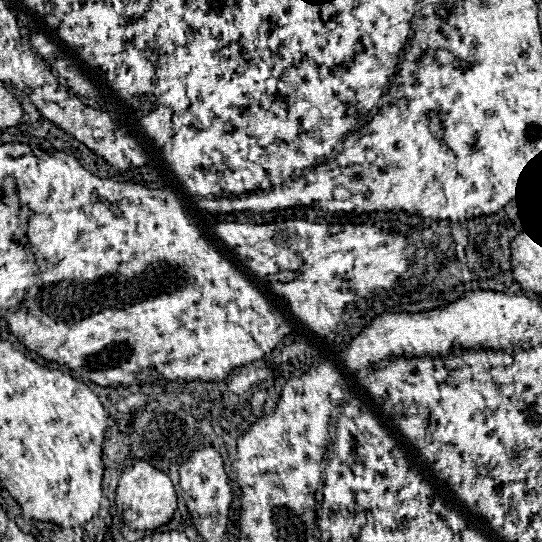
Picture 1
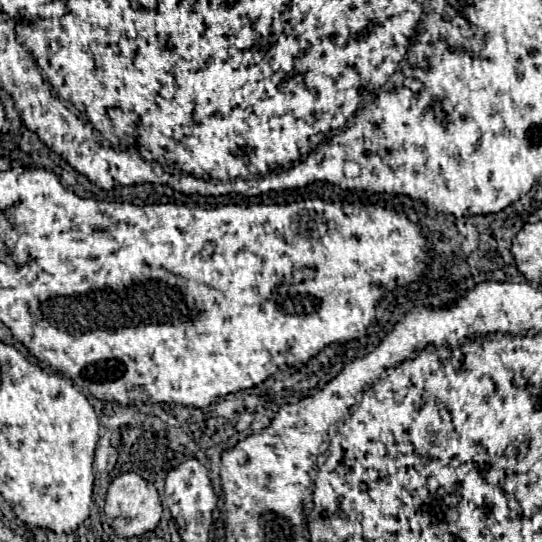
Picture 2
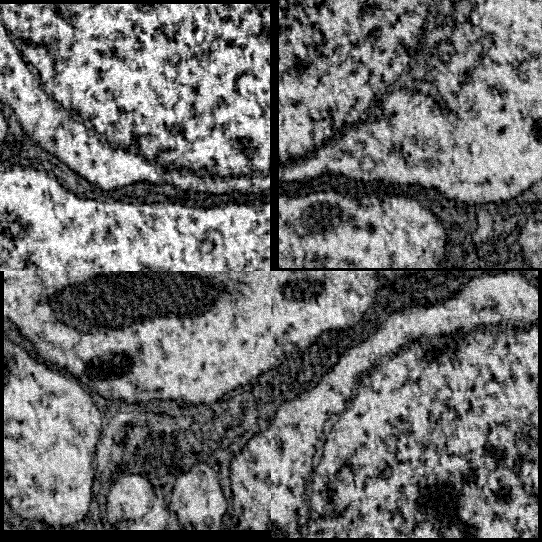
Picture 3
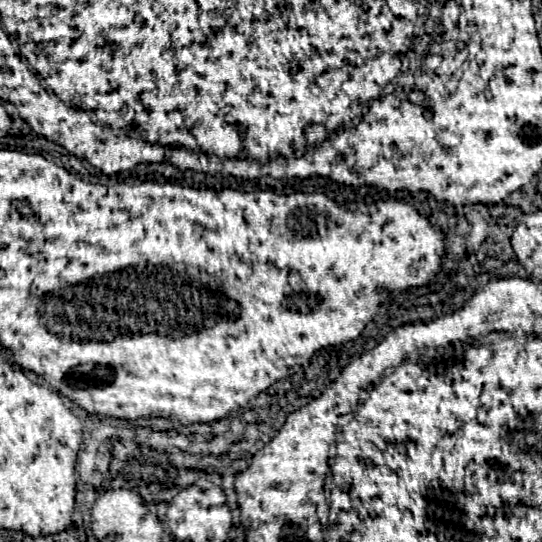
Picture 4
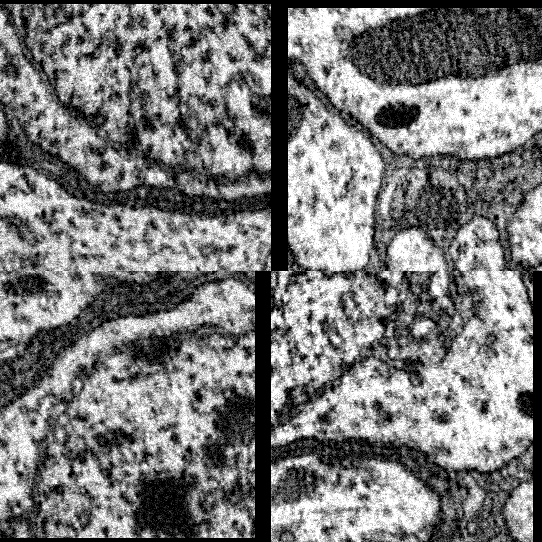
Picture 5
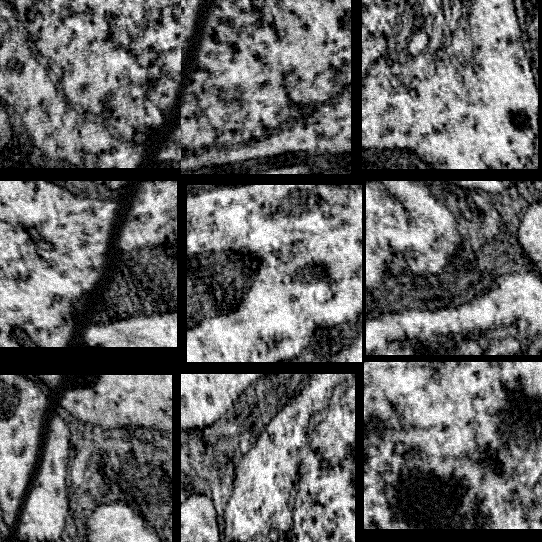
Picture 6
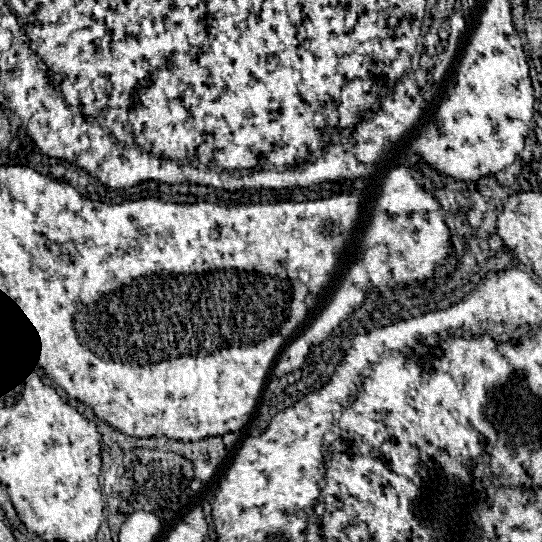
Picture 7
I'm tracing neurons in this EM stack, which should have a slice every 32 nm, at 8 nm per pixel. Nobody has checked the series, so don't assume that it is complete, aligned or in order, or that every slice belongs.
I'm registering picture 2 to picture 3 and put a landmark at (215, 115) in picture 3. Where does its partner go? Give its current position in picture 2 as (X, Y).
(213, 125)

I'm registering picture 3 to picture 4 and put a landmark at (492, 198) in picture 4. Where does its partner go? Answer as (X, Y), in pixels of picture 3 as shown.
(503, 195)

